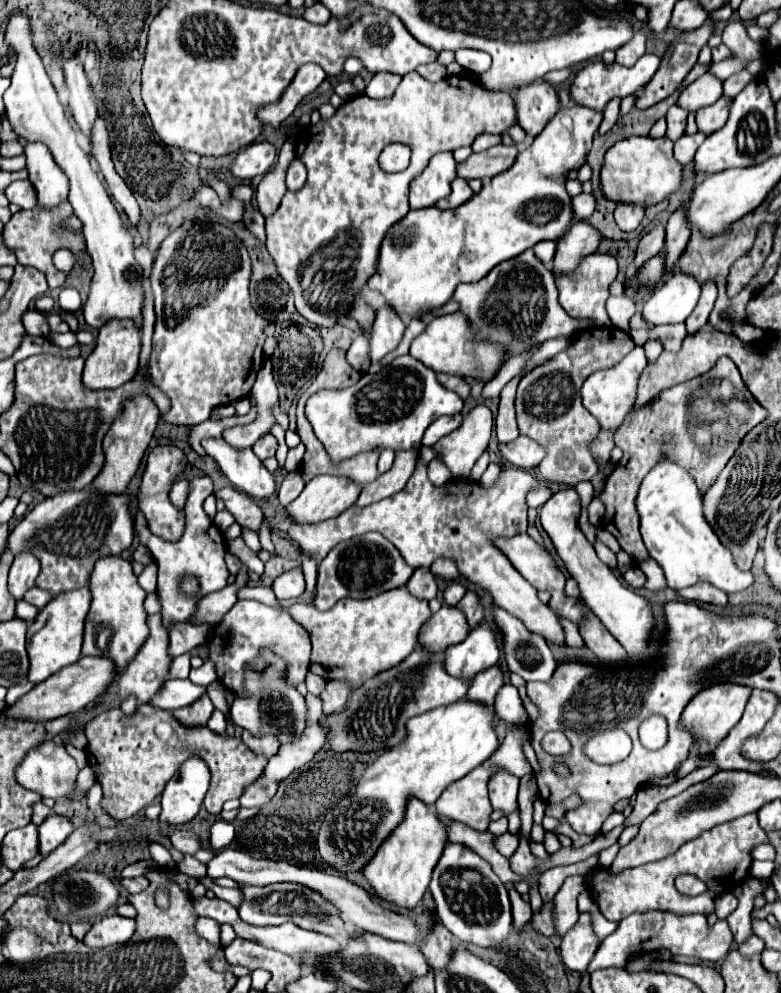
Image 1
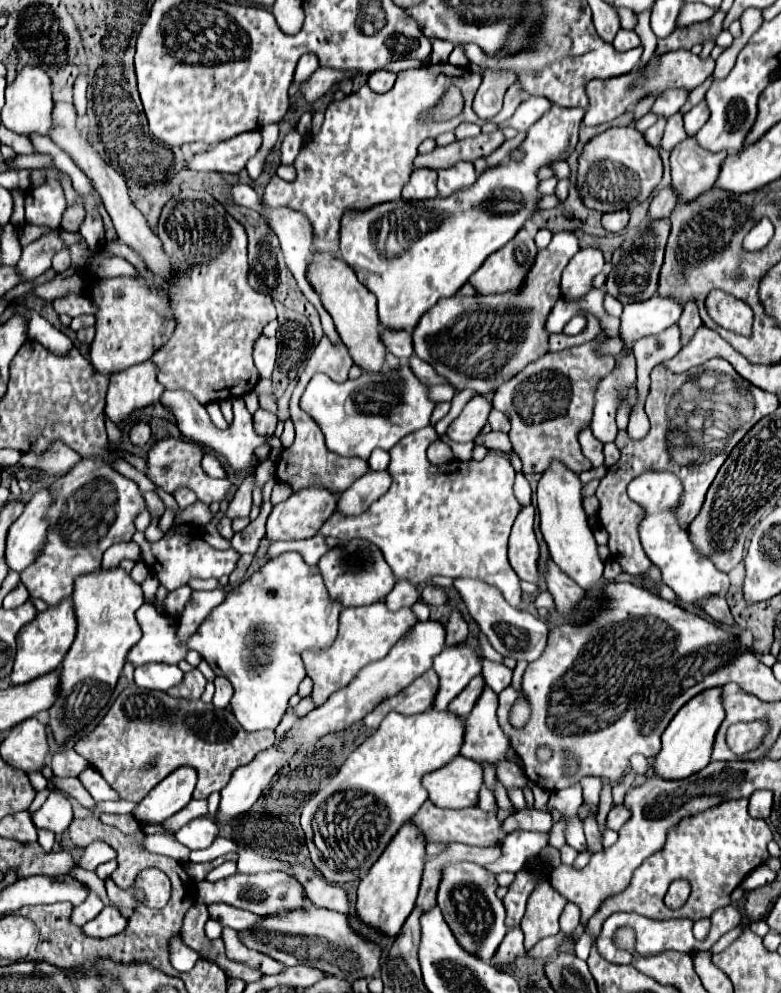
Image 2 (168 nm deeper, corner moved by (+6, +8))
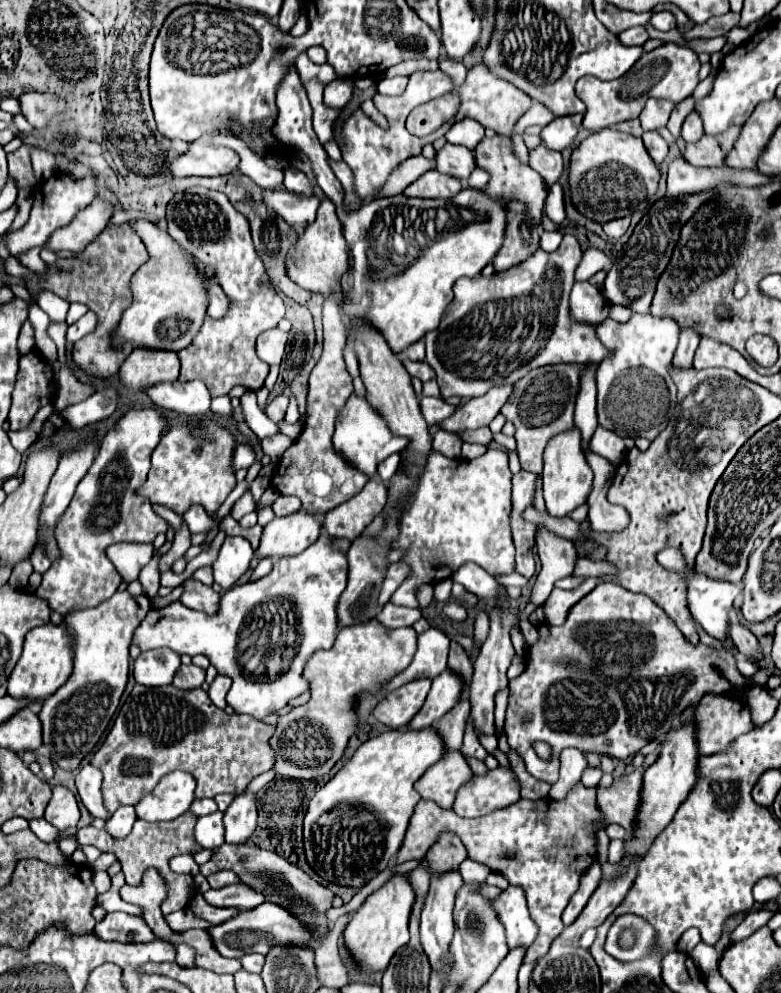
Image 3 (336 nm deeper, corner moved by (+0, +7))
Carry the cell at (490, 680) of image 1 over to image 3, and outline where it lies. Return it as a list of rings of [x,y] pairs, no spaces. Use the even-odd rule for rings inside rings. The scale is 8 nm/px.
[[[462,699],[460,705],[456,705],[454,709],[450,709],[440,721],[434,723],[436,731],[442,733],[442,737],[444,737],[446,751],[460,749],[468,715],[470,715],[470,699]]]

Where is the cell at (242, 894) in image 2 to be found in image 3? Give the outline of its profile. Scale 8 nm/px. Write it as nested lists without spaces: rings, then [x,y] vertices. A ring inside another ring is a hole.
[[[246,883],[226,885],[222,889],[210,889],[204,893],[204,899],[214,907],[236,907],[236,909],[254,909],[266,903],[266,897]]]

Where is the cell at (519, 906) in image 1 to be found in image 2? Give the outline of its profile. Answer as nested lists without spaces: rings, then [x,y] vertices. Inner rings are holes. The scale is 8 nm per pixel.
[[[516,926],[516,928],[510,928],[508,934],[506,934],[506,938],[504,938],[504,942],[500,944],[498,952],[496,952],[494,958],[490,960],[490,964],[502,972],[504,966],[508,966],[508,964],[512,964],[516,958],[524,956],[526,950],[524,950],[524,944],[522,944],[522,942],[524,942],[522,930],[520,930],[518,926]]]

